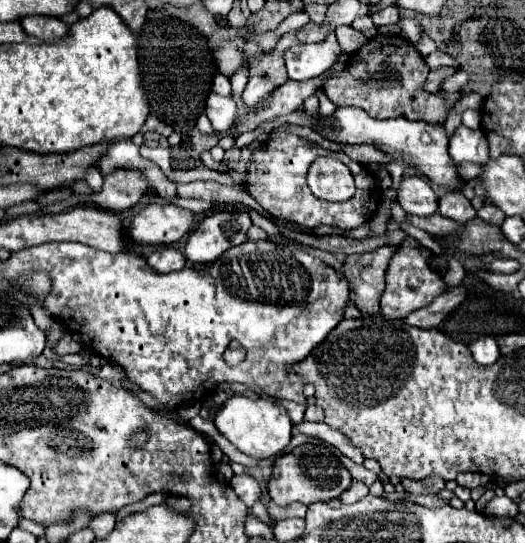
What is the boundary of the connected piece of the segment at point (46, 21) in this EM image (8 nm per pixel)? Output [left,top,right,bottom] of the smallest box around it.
[20,16,70,42]

